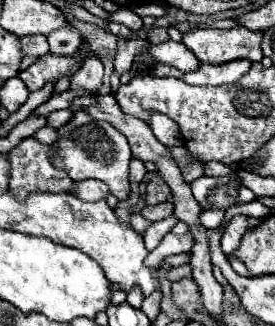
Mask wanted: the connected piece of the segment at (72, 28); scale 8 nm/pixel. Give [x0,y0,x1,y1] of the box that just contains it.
[48,21,84,55]

